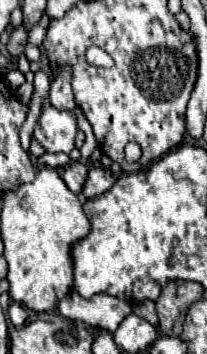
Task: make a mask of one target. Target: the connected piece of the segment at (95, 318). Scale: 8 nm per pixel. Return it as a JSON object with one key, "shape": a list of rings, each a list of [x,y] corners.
{"shape":[[[75,291],[61,299],[57,309],[59,315],[67,319],[83,321],[85,325],[99,325],[111,333],[115,333],[119,323],[131,313],[131,305],[127,301],[109,295],[95,295],[89,301],[85,301]]]}

